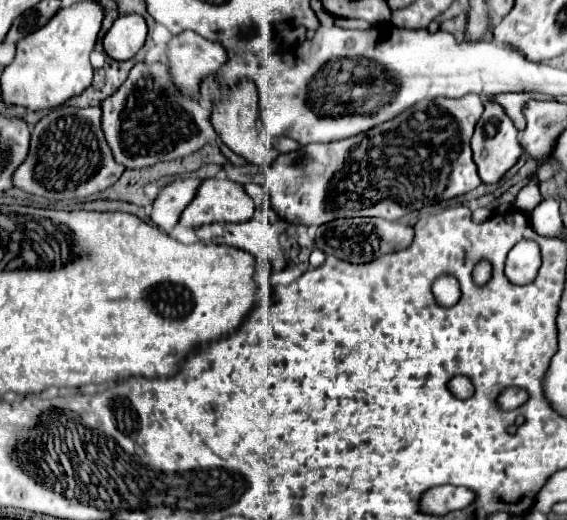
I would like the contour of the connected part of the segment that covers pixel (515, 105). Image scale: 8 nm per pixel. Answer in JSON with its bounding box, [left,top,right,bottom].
[485,93,541,131]

